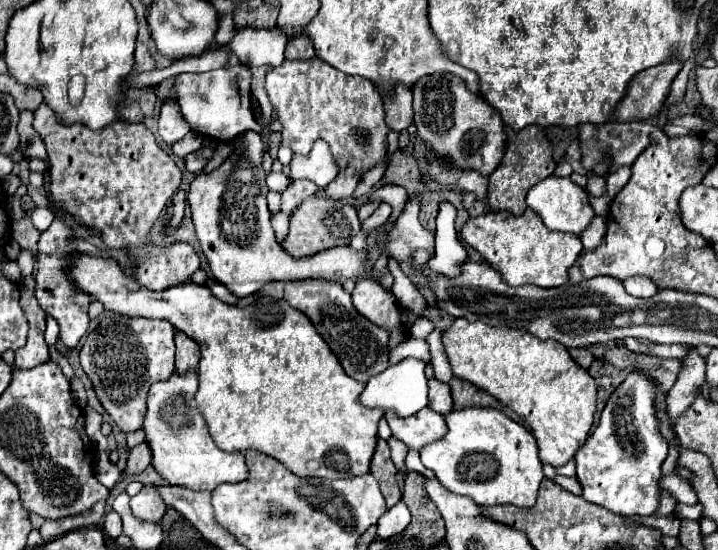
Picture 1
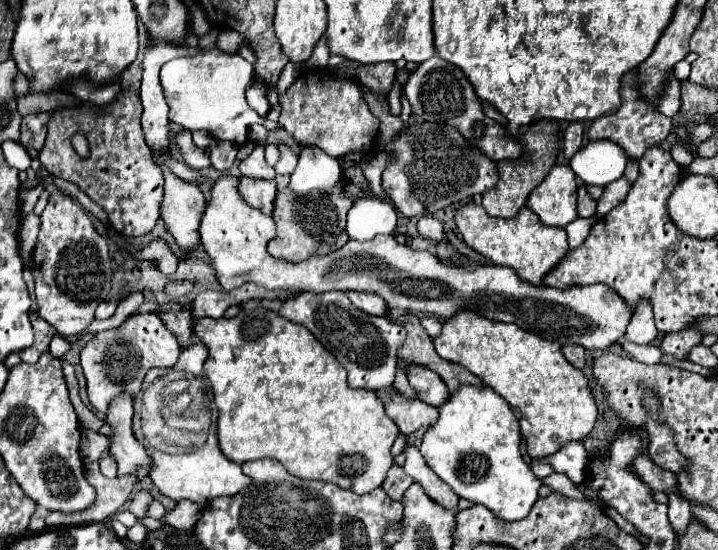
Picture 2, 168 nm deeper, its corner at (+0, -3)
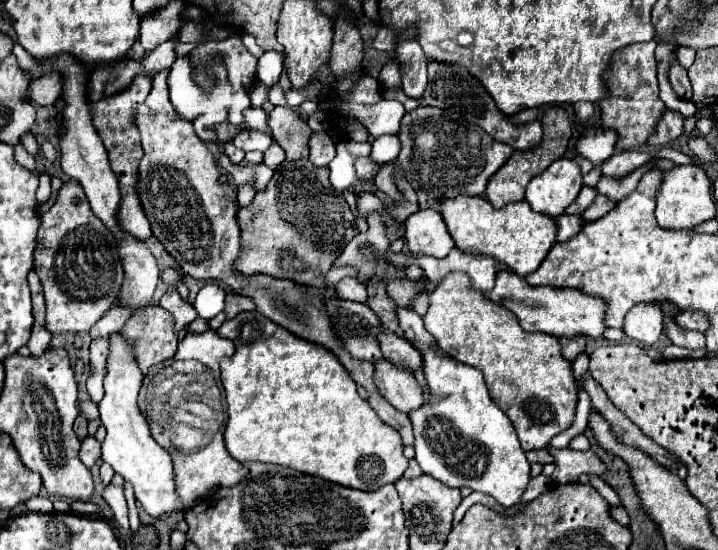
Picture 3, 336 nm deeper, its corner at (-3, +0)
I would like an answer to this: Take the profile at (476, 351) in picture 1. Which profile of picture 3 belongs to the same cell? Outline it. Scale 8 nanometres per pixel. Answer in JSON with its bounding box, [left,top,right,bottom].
[423,272,577,452]

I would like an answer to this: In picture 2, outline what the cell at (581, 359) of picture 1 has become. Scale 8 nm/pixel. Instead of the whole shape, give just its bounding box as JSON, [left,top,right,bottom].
[562,345,586,369]

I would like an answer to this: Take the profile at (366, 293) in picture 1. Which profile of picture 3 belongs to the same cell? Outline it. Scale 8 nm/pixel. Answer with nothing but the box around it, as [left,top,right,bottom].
[335,278,365,302]

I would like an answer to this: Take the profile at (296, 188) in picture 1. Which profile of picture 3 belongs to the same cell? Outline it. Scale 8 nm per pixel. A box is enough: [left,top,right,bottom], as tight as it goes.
[267,108,309,162]

